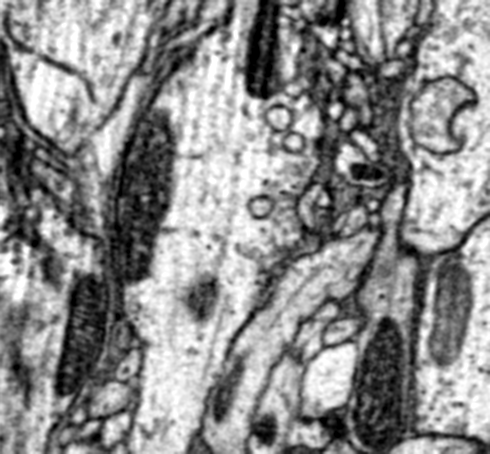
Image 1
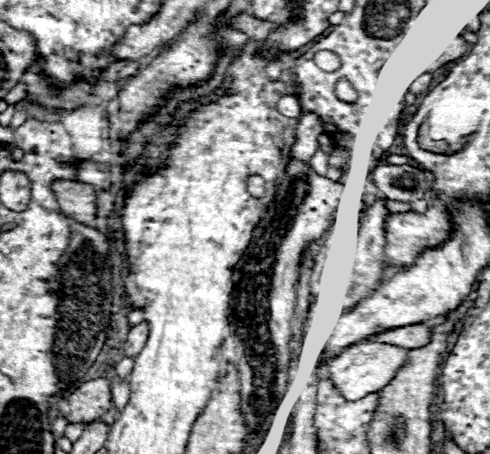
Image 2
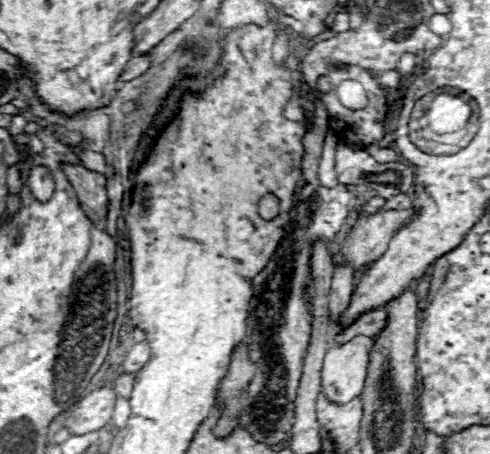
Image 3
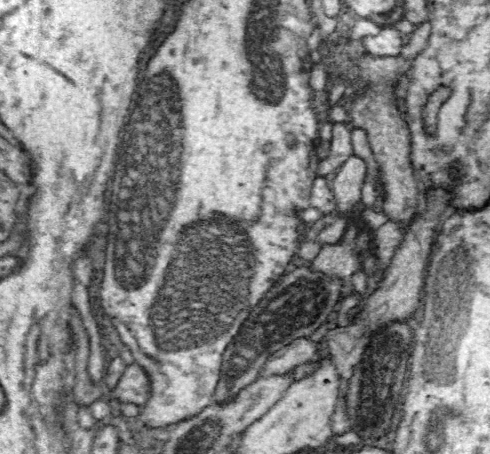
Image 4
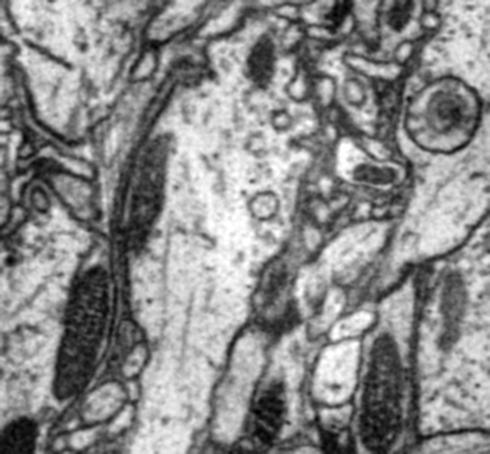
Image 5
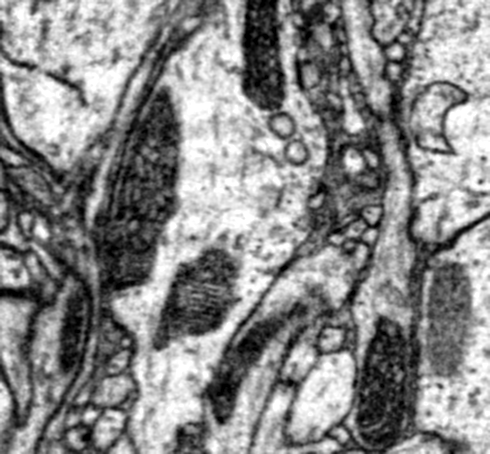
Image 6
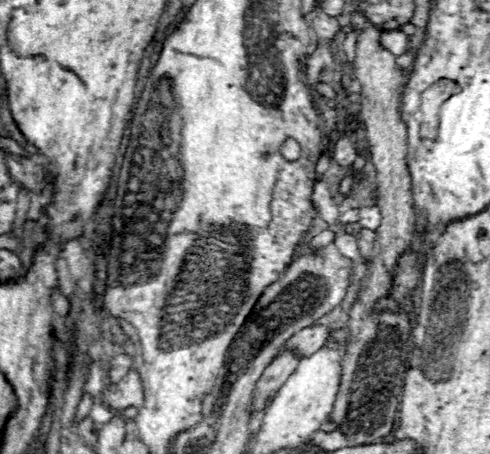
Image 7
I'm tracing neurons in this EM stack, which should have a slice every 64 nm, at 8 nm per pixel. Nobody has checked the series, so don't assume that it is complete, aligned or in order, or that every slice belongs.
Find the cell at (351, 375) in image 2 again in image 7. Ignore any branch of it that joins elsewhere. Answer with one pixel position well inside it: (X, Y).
(301, 406)

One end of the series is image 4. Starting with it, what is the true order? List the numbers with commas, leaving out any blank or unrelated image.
4, 7, 6, 1, 5, 3, 2

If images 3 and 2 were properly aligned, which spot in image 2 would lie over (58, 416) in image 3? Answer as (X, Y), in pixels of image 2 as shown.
(62, 398)

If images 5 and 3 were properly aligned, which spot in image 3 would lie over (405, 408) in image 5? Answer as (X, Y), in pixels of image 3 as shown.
(407, 407)

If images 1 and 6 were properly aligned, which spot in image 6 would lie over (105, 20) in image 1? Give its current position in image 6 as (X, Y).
(104, 25)

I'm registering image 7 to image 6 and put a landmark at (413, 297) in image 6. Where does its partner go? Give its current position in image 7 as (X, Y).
(412, 298)

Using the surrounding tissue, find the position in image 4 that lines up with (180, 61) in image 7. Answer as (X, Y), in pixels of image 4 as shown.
(180, 67)

